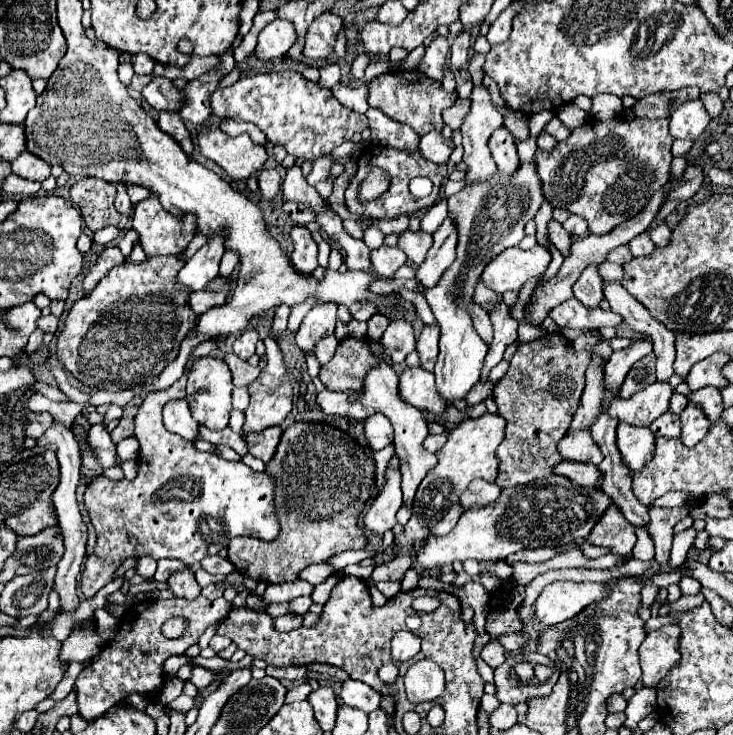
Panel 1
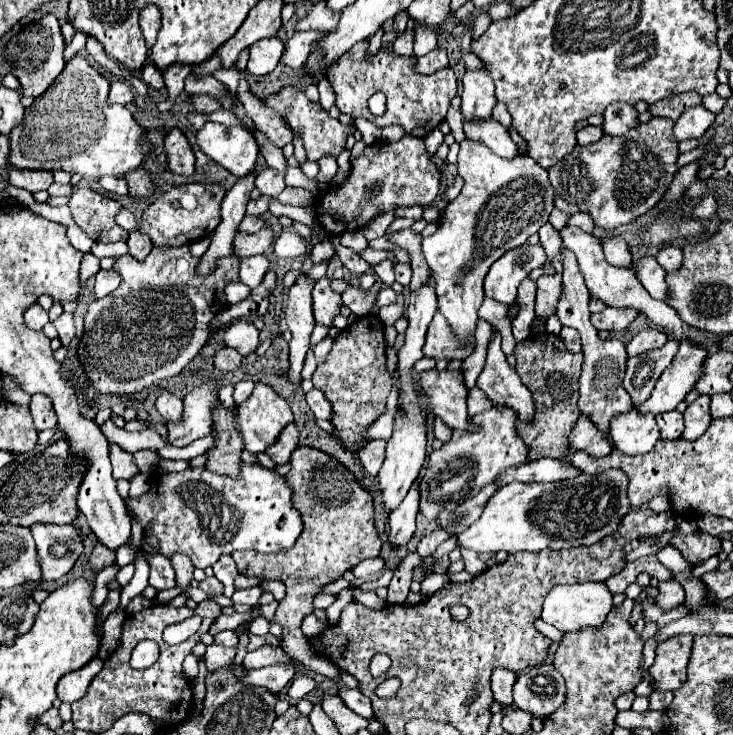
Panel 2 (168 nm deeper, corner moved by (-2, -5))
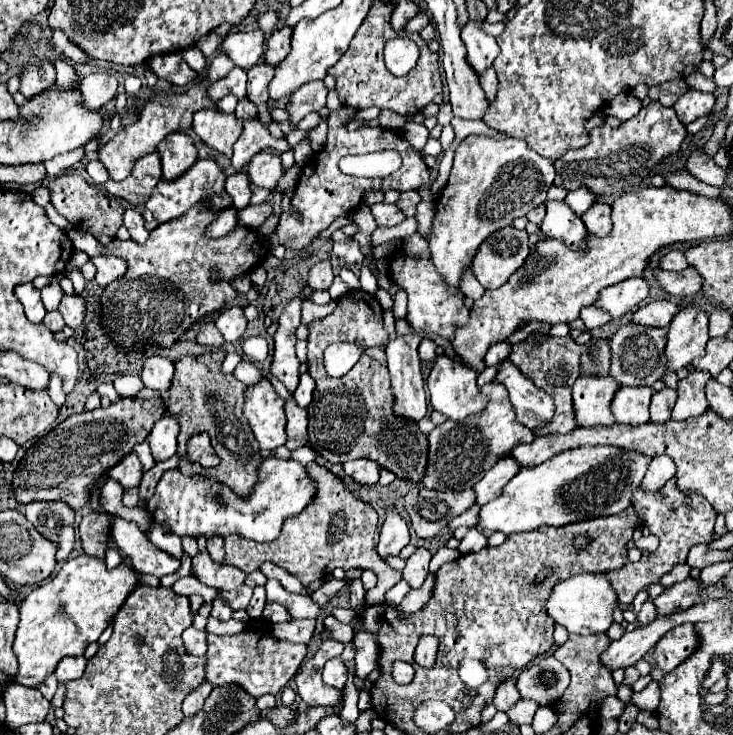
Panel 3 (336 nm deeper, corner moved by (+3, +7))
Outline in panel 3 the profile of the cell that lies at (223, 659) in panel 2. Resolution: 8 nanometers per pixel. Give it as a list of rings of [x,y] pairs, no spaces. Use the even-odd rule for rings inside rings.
[[[246,628],[234,636],[216,636],[208,634],[208,652],[206,652],[206,682],[210,684],[240,684],[252,696],[272,694],[276,696],[288,680],[296,674],[300,662],[306,656],[306,644],[286,644],[272,638],[268,628],[252,630]]]

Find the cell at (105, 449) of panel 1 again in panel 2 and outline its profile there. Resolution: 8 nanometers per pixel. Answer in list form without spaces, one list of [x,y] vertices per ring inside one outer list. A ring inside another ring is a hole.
[[[111,444],[111,464],[113,464],[113,478],[115,480],[131,480],[139,470],[137,470],[137,464],[133,460],[133,454],[131,452],[125,452],[121,450],[117,444]]]

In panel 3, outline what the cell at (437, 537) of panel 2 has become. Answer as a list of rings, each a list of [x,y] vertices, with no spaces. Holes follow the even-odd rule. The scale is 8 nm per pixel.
[[[416,548],[416,552],[406,560],[406,568],[402,570],[404,580],[412,586],[418,588],[422,586],[426,574],[428,574],[428,562],[430,562],[430,552],[428,548]]]

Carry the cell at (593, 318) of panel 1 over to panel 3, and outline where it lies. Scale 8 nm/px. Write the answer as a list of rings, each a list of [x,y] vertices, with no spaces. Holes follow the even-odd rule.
[[[634,278],[604,288],[594,306],[608,312],[612,320],[618,320],[634,306],[638,306],[646,296],[648,296],[648,284],[644,282],[644,278]]]

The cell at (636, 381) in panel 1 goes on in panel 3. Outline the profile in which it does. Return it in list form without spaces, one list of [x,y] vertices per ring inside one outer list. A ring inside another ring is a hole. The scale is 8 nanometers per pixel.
[[[626,324],[612,336],[612,368],[610,376],[620,386],[652,386],[666,372],[666,328],[646,328]]]

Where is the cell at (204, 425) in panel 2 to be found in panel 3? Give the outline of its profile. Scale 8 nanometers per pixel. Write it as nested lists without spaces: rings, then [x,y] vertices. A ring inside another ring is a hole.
[[[166,412],[152,428],[152,434],[148,436],[150,442],[150,450],[152,456],[156,460],[166,460],[170,456],[176,454],[178,450],[178,434],[180,434],[180,424],[176,416],[170,416],[170,412]]]

